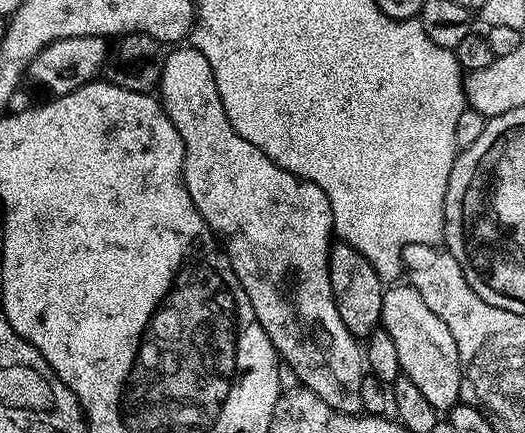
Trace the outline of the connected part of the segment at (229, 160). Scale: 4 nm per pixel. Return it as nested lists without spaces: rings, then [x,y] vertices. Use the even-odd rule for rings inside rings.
[[[176,46],[165,55],[162,74],[160,75],[158,99],[163,104],[164,113],[170,118],[170,122],[174,122],[174,130],[178,130],[178,134],[184,143],[184,185],[186,190],[190,194],[198,214],[202,214],[202,218],[208,224],[208,229],[212,231],[212,235],[216,237],[224,252],[228,255],[230,266],[234,266],[234,274],[238,274],[238,282],[242,286],[242,290],[246,290],[246,294],[250,298],[250,306],[254,306],[254,314],[258,318],[262,330],[266,330],[277,356],[283,363],[290,366],[290,370],[294,370],[294,374],[298,374],[301,385],[307,388],[309,392],[318,394],[318,398],[322,398],[322,402],[326,402],[326,406],[330,406],[347,416],[363,413],[362,382],[366,375],[366,356],[361,345],[360,348],[356,345],[359,344],[357,337],[352,336],[350,330],[346,330],[346,326],[342,326],[342,318],[338,318],[338,306],[334,306],[334,298],[330,290],[328,250],[334,240],[330,198],[326,198],[326,194],[322,194],[322,190],[318,190],[318,186],[314,186],[314,182],[302,180],[294,173],[286,171],[282,166],[278,166],[266,154],[262,154],[262,150],[258,150],[258,146],[246,142],[246,138],[242,138],[236,133],[234,126],[230,126],[230,118],[226,118],[222,98],[218,98],[218,86],[214,82],[210,62],[206,62],[206,54],[202,54],[196,48]]]

